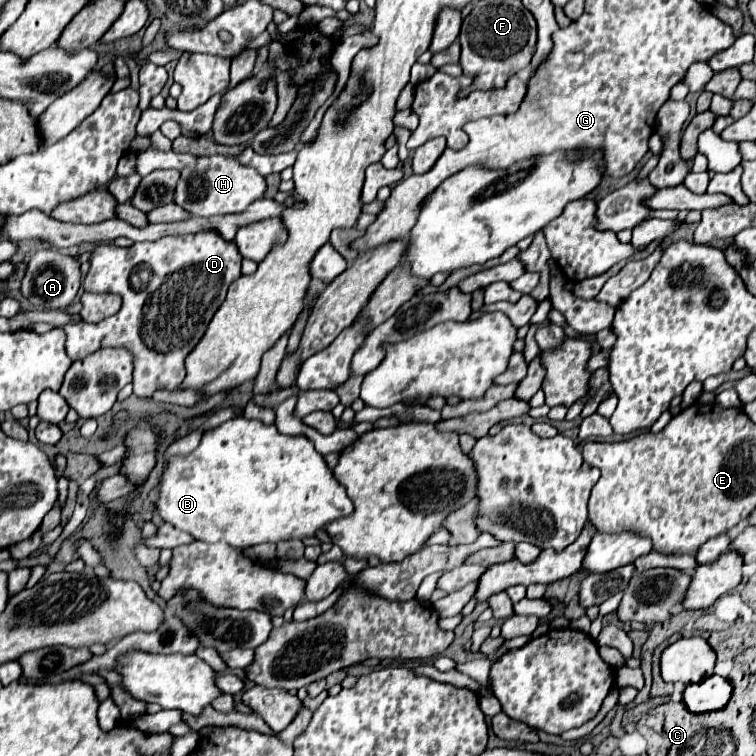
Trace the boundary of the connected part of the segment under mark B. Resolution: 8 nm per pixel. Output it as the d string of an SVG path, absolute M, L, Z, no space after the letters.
M246 418L228 420L222 426L204 432L198 448L190 454L170 456L168 466L160 476L154 506L164 522L192 534L194 542L230 544L232 548L314 536L328 522L348 516L354 510L346 490L334 480L332 470L308 438L284 436L274 426Z

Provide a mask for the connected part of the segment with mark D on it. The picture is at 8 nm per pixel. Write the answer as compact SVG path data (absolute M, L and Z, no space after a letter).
M200 232L194 236L166 236L158 242L136 242L130 248L118 248L114 244L98 244L92 260L90 272L84 278L86 292L112 292L120 294L124 304L114 316L100 320L96 324L66 324L66 352L72 360L82 360L84 356L100 348L124 346L134 354L134 394L138 398L150 398L158 390L180 390L186 376L184 360L196 348L198 340L204 336L212 316L226 298L228 286L240 276L242 256L234 242L222 240L216 232Z

